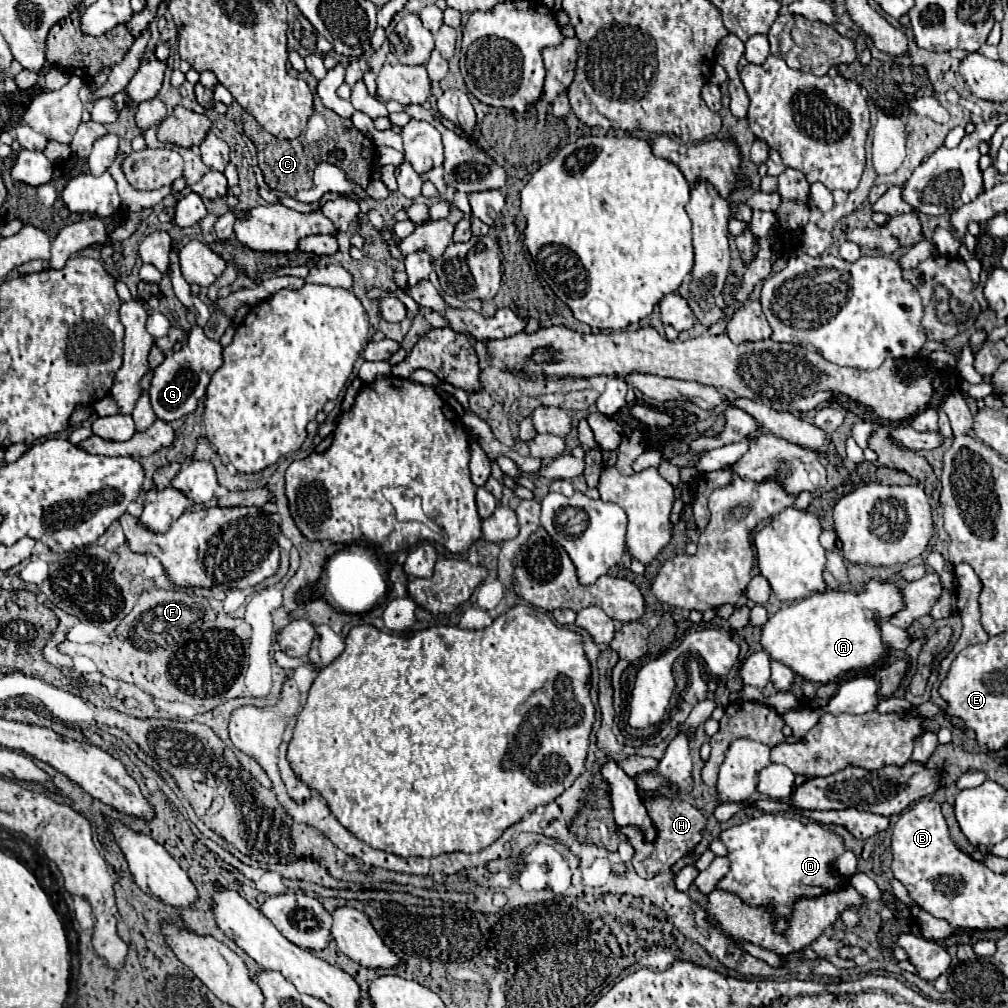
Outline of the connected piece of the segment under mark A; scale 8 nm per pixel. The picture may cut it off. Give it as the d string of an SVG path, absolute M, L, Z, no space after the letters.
M868 580L858 592L844 592L844 590L826 590L822 594L812 594L804 600L792 602L784 608L780 608L778 614L770 616L770 620L762 626L762 640L760 644L764 650L778 662L790 666L796 674L810 682L832 682L842 672L848 670L860 670L860 668L872 668L882 666L886 658L886 642L880 634L882 620L890 620L894 614L904 610L904 594L902 588L894 580Z

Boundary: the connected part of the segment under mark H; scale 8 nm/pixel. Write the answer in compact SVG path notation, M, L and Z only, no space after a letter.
M662 794L646 798L644 806L648 810L648 816L652 818L654 828L656 828L656 840L646 842L644 832L638 826L626 826L622 830L618 828L618 832L624 834L630 840L630 844L634 846L632 864L634 864L638 876L652 878L652 876L668 870L672 864L676 864L682 856L686 856L702 840L702 832L706 830L706 818L692 804L684 804L684 800L668 798Z

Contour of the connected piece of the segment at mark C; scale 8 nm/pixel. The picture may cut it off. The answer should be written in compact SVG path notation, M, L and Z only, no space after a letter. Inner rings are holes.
M291 68L288 73L295 78L302 78L305 80L313 93L314 101L314 116L311 116L308 120L305 131L296 140L288 140L288 142L280 142L278 138L274 138L270 132L266 132L254 116L250 116L248 112L242 112L242 130L244 134L254 142L258 155L258 165L262 174L264 174L264 180L270 188L274 190L280 190L280 192L286 192L290 196L294 196L298 190L306 190L306 188L312 188L312 174L310 170L314 170L316 162L318 160L336 160L334 152L342 152L342 162L340 162L340 168L346 172L348 178L356 180L356 183L360 186L368 186L370 182L370 164L374 168L374 144L362 134L358 132L350 120L346 118L340 118L334 110L326 108L322 104L322 100L318 98L316 94L316 87L318 86L318 80L311 75L308 71L299 73ZM366 148L366 152L364 152ZM364 160L370 160L370 164L364 164ZM362 174L362 178L360 178Z

